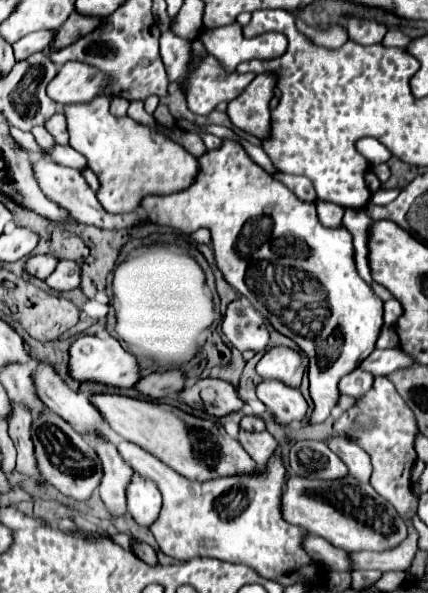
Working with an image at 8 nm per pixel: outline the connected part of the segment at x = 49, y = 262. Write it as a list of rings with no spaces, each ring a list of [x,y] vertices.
[[[37,254],[27,260],[27,272],[35,278],[45,280],[55,270],[57,264],[59,264],[59,258],[55,254]]]

